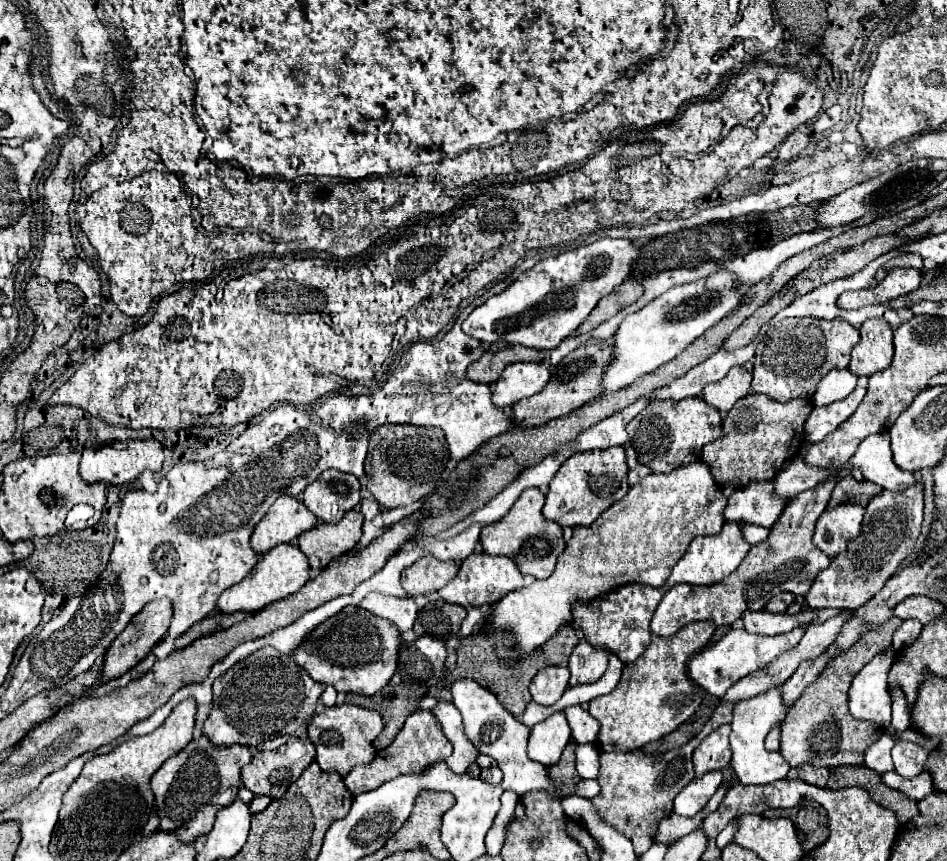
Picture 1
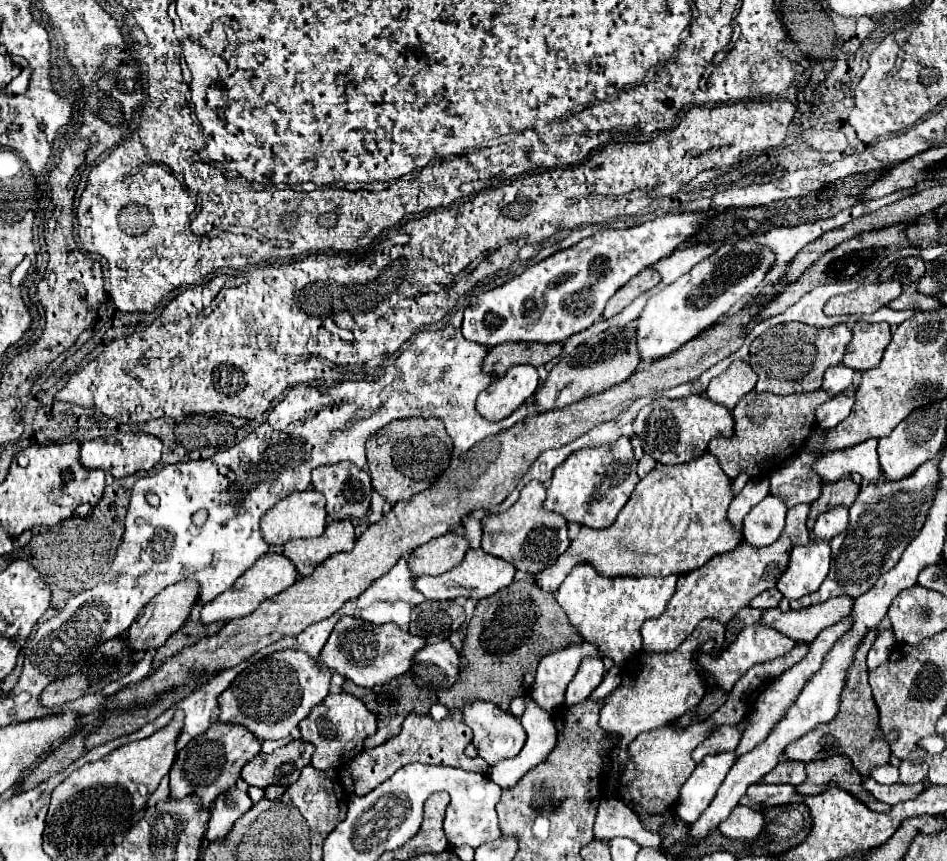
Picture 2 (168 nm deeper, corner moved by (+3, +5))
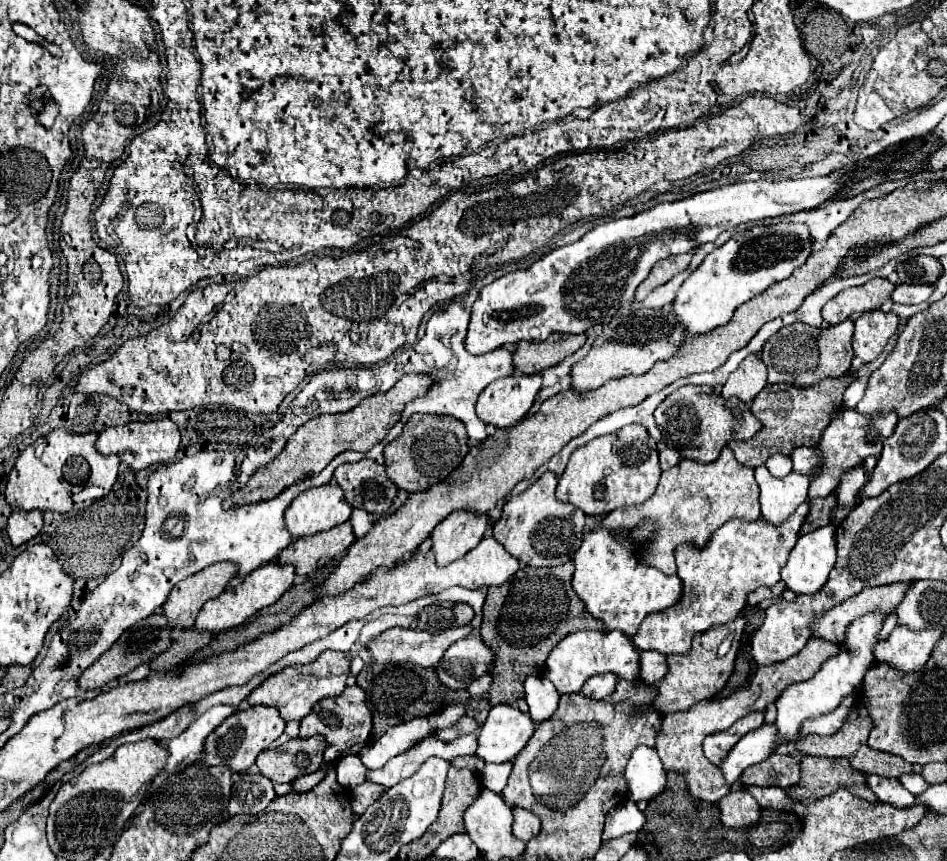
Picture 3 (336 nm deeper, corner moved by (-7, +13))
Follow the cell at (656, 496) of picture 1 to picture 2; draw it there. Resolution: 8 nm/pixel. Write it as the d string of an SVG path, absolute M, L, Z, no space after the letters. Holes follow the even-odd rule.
M705 453L703 457L685 465L657 465L651 473L647 473L637 483L631 499L619 511L617 521L611 527L605 527L605 529L581 527L579 535L571 541L569 549L549 569L545 569L537 577L537 583L545 591L557 591L565 575L577 563L591 563L603 577L623 577L623 575L669 577L669 575L683 575L683 573L699 569L713 555L731 551L741 541L741 533L733 529L727 519L729 503L735 497L731 485L733 481L721 471L717 457L711 453Z

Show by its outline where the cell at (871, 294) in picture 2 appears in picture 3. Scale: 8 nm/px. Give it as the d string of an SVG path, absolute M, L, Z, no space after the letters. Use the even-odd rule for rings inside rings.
M875 277L867 285L845 289L837 293L829 303L825 303L823 319L835 325L835 323L841 323L843 319L849 319L855 313L875 311L891 297L895 287L897 287L895 283Z

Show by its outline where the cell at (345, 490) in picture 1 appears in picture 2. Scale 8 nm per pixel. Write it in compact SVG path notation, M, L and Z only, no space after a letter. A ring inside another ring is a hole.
M337 463L337 465L325 465L325 467L317 467L313 469L313 489L323 493L327 499L327 515L333 521L341 521L341 519L361 519L365 517L365 513L369 511L371 505L371 479L369 473L365 473L363 469L359 469L353 463Z

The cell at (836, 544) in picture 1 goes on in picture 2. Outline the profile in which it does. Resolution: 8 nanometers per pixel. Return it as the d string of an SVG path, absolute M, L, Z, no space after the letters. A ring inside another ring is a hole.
M833 507L833 509L829 509L817 517L813 535L815 535L815 539L831 541L837 533L845 531L847 525L849 525L847 507Z

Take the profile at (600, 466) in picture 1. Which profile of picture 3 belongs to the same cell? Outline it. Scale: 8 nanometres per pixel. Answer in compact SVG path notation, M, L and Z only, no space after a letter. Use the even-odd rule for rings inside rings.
M627 425L617 433L589 441L573 451L565 473L559 477L557 499L573 503L585 515L607 515L613 509L639 505L653 495L661 469L657 443L641 425Z

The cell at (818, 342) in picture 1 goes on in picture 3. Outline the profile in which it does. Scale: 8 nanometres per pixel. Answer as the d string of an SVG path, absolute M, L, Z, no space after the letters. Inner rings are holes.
M847 319L825 329L817 329L807 323L791 323L787 327L781 327L775 335L767 339L761 351L761 359L769 369L769 383L791 383L799 387L809 387L817 385L821 379L845 375L853 359L853 325L855 323Z

